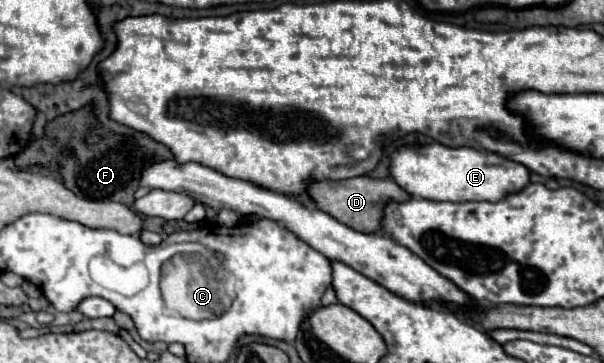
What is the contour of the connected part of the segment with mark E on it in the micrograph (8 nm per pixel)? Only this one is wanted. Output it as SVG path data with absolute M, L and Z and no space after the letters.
M439 142L401 146L391 154L389 178L407 194L439 202L497 202L509 192L517 192L529 184L529 170L499 154L485 154L475 148L449 148Z

